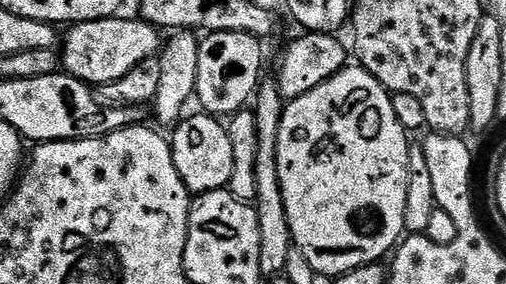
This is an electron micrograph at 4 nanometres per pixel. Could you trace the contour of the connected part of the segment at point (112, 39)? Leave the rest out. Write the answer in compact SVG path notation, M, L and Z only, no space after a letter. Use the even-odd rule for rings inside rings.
M111 17L108 19L93 19L87 23L76 23L69 28L70 31L60 43L60 63L65 74L73 75L74 78L82 80L91 85L105 85L114 83L117 79L124 78L128 72L138 67L144 60L157 56L160 51L160 39L158 43L159 28L150 23L143 23L141 18L122 19L123 17Z

